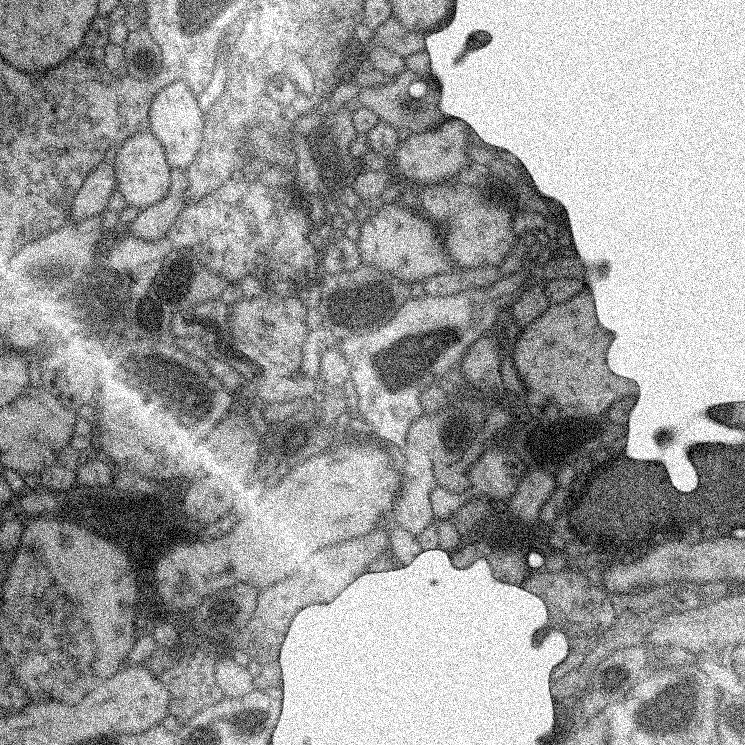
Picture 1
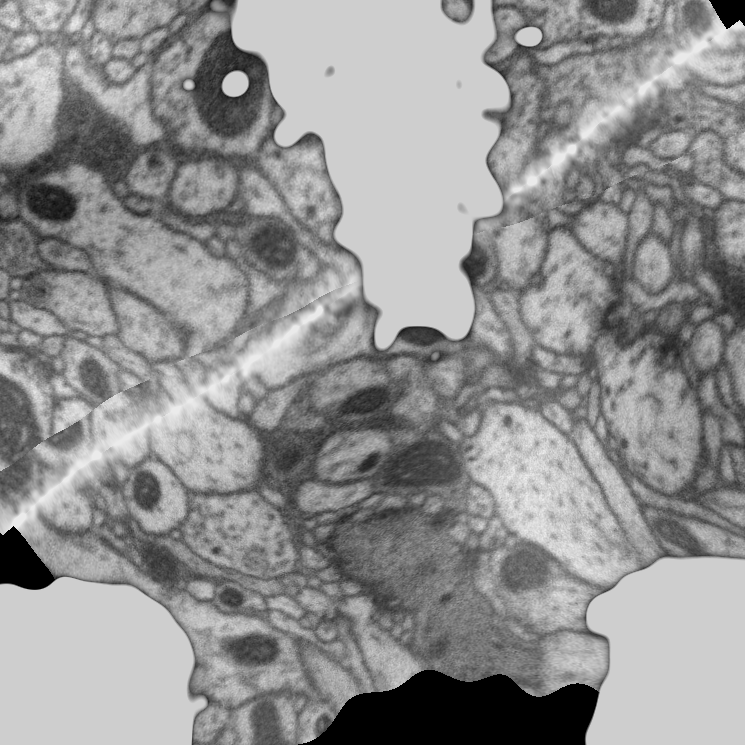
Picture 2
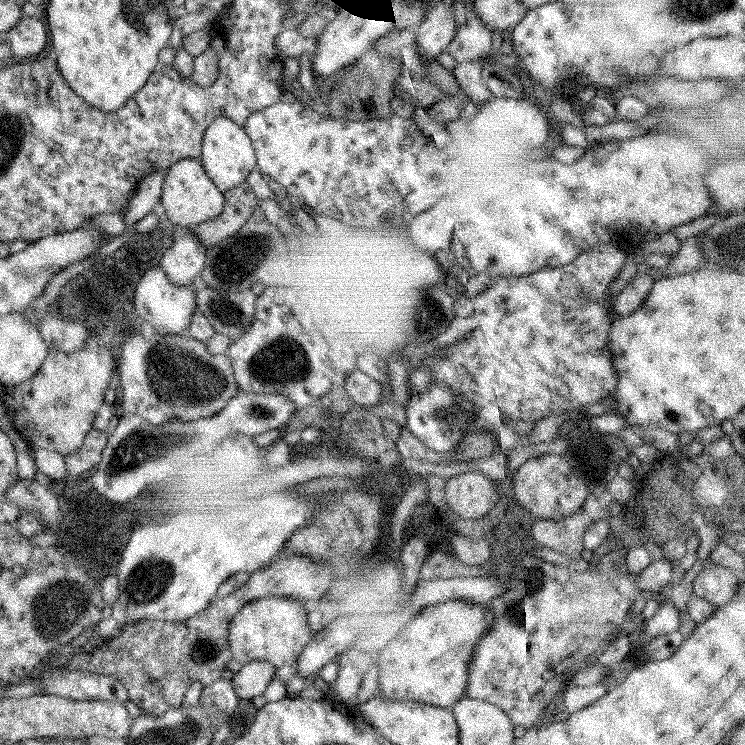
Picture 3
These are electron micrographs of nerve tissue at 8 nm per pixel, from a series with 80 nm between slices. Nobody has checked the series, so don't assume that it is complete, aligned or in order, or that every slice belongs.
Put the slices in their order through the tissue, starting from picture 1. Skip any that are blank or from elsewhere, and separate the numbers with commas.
1, 2, 3

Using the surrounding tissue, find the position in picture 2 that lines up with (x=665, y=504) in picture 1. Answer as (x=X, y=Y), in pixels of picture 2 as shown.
(x=398, y=581)

